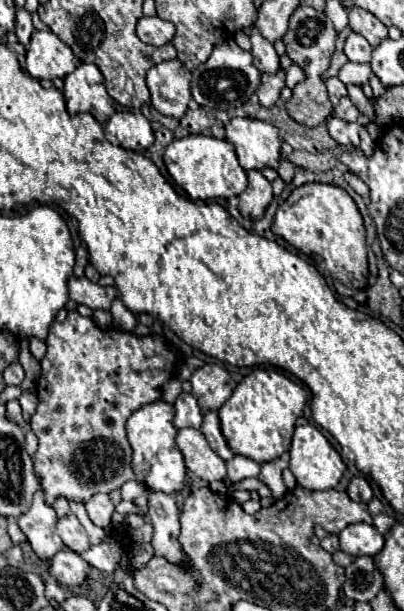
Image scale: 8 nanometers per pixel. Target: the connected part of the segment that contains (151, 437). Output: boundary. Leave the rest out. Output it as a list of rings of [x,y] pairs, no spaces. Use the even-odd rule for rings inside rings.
[[[156,401],[132,413],[126,423],[128,441],[132,447],[132,471],[136,475],[136,481],[146,485],[150,491],[162,491],[168,495],[180,491],[186,479],[186,465],[176,445],[178,431],[172,419],[174,419],[174,407],[166,401]]]

